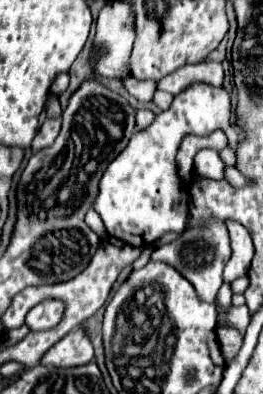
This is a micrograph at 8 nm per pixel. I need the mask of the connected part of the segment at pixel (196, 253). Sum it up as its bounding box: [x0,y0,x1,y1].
[151,222,231,304]

